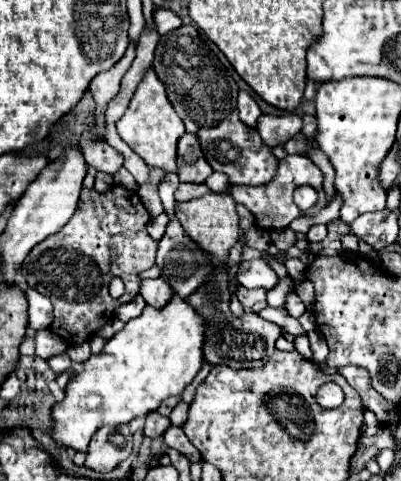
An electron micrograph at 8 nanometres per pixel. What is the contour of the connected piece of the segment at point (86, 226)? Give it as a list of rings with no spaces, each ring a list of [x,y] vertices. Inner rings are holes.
[[[117,185],[105,193],[89,191],[83,187],[79,209],[69,219],[69,223],[55,235],[47,237],[23,261],[23,275],[27,279],[27,285],[51,299],[55,305],[55,319],[51,325],[51,331],[69,341],[69,345],[77,345],[87,341],[91,335],[97,333],[103,325],[111,323],[115,317],[115,309],[123,303],[129,303],[137,291],[139,291],[139,273],[155,265],[155,253],[157,253],[157,241],[151,239],[147,233],[149,213],[141,203],[141,197],[129,189]],[[113,277],[121,277],[125,283],[125,293],[119,299],[113,299],[109,295],[109,283]]]

